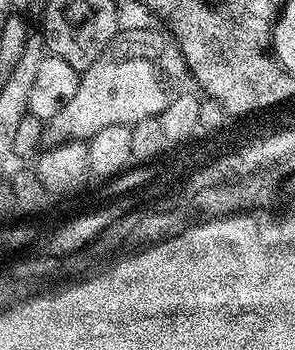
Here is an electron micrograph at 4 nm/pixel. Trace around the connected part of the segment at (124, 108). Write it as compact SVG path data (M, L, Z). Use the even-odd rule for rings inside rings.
M162 28L152 30L126 30L114 35L114 39L100 52L96 64L92 64L87 70L81 71L78 87L72 95L72 100L56 112L56 116L50 119L48 130L55 134L58 140L89 140L96 132L104 128L112 128L112 124L124 124L133 128L139 122L157 119L158 115L176 100L178 94L183 93L182 86L188 82L188 69L181 46L170 46L166 38L162 38Z

